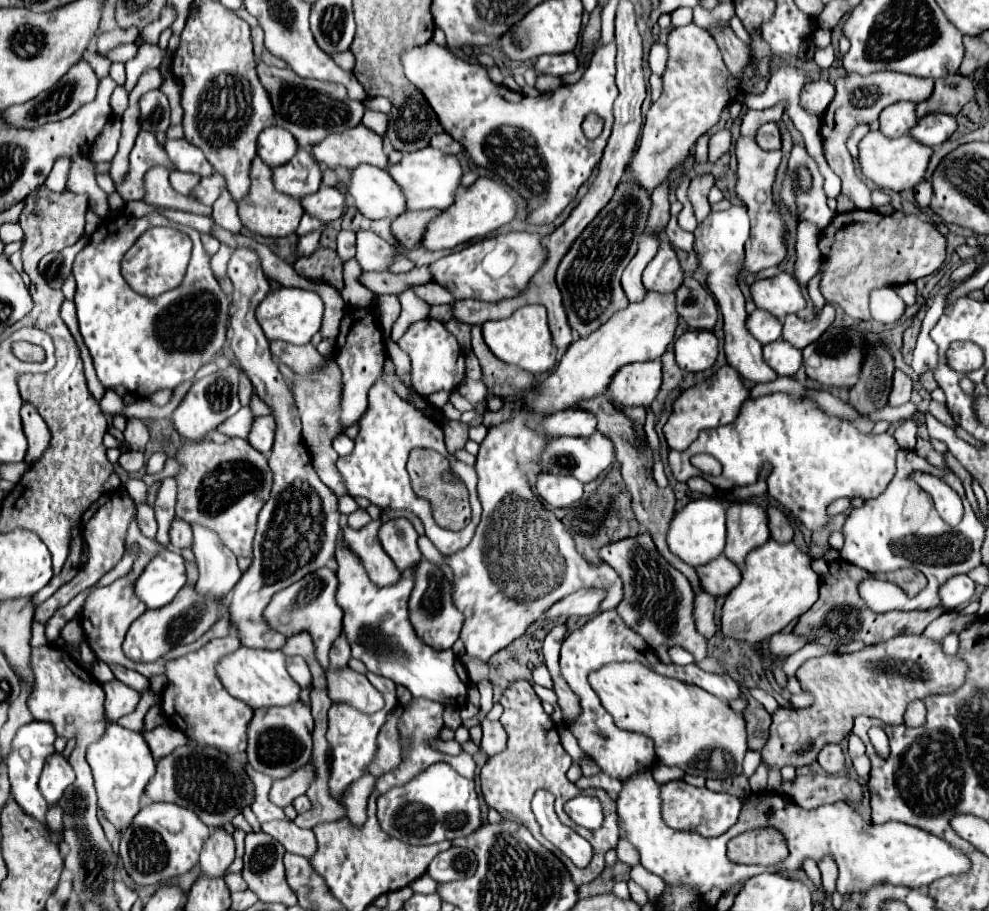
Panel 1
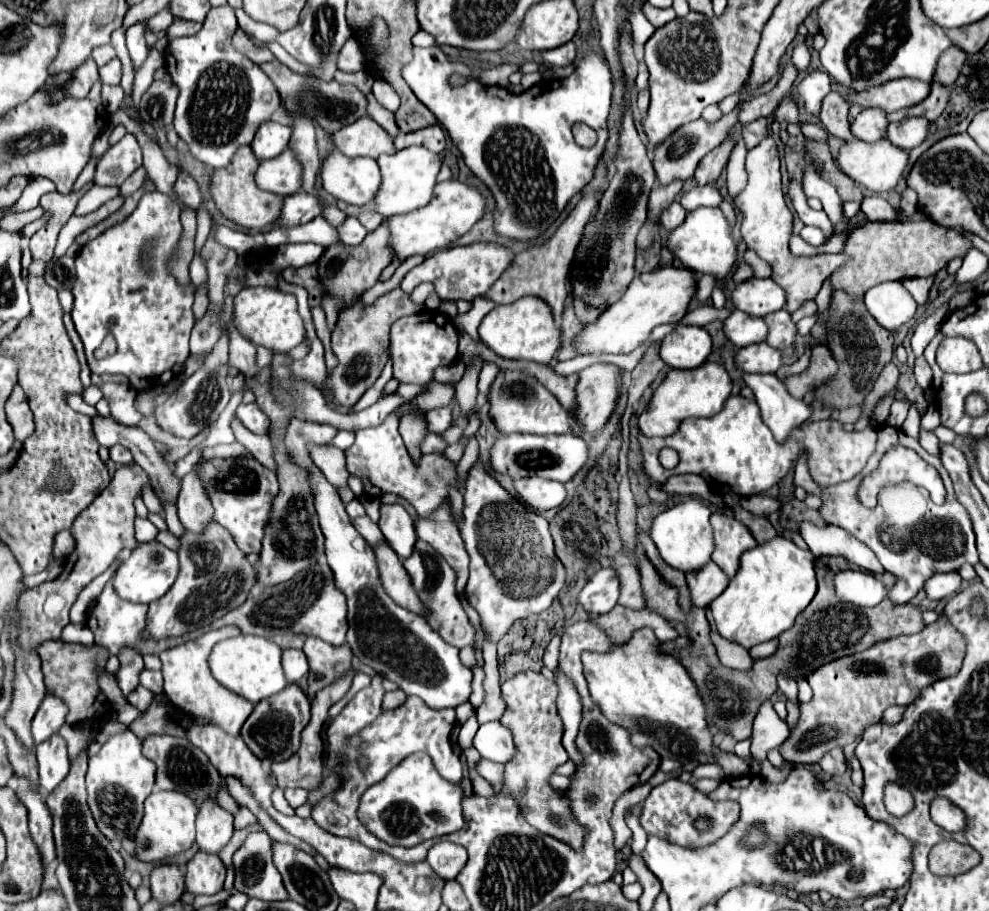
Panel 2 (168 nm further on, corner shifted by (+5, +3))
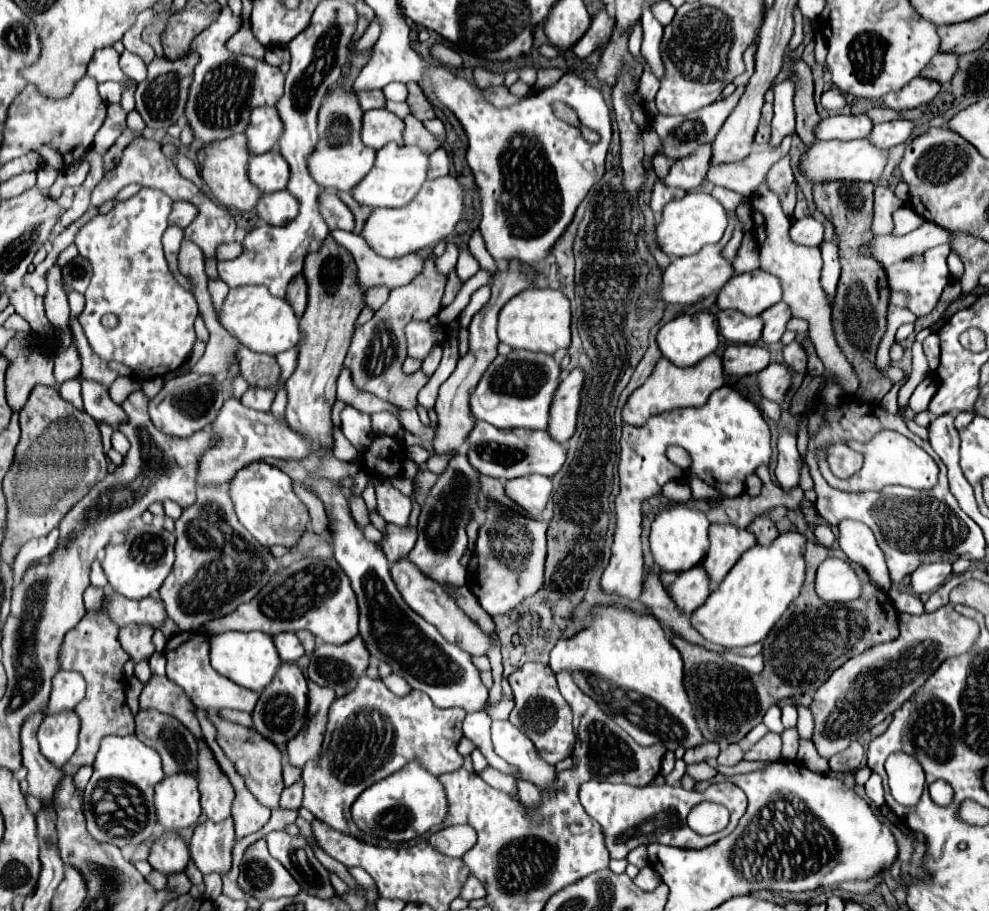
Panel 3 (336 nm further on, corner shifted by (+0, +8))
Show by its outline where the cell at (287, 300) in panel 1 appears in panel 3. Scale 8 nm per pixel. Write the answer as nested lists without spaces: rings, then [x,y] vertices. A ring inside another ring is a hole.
[[[238,287],[230,289],[224,307],[220,311],[220,323],[238,337],[248,349],[266,355],[278,355],[286,349],[292,349],[300,341],[300,325],[298,319],[286,303],[286,299],[278,299],[266,291],[266,287]]]

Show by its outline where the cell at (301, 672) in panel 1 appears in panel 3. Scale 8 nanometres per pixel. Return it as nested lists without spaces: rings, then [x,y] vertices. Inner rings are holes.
[[[278,633],[274,635],[274,643],[284,663],[296,663],[304,655],[304,647],[294,633]]]

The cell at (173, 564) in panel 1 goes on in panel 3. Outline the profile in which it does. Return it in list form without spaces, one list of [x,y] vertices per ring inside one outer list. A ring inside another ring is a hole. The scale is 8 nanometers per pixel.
[[[134,521],[126,533],[124,543],[106,547],[102,569],[104,575],[108,577],[110,587],[128,599],[144,599],[154,591],[158,591],[174,565],[174,543],[176,537],[166,529],[158,529],[154,525],[144,525],[142,521]]]

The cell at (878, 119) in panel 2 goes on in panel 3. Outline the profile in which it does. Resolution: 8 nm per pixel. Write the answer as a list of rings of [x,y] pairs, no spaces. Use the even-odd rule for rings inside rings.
[[[866,113],[858,115],[834,115],[826,117],[820,121],[816,129],[816,137],[826,141],[826,139],[842,139],[842,141],[852,141],[852,139],[864,139],[870,135],[874,123]]]

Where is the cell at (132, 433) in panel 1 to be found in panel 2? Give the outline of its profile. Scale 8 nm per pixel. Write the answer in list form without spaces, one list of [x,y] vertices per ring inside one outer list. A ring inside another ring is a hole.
[[[91,374],[91,382],[95,386],[101,388],[103,398],[109,400],[109,408],[111,408],[111,416],[125,424],[125,426],[137,426],[139,420],[143,418],[135,408],[133,408],[133,400],[135,400],[135,388],[131,384],[113,384],[113,382],[103,382],[97,374]]]

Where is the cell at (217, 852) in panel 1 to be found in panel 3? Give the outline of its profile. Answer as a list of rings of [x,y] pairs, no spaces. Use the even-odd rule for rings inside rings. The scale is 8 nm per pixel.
[[[198,741],[198,747],[200,747],[200,755],[198,755],[200,785],[198,785],[198,789],[200,789],[202,815],[204,815],[204,819],[220,823],[232,815],[234,789],[232,789],[228,777],[218,767],[208,745],[204,741]]]

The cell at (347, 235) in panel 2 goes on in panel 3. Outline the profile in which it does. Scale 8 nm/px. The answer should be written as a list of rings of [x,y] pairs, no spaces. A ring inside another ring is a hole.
[[[324,189],[320,211],[330,229],[354,231],[354,215],[350,215],[350,209],[338,199],[334,189]]]

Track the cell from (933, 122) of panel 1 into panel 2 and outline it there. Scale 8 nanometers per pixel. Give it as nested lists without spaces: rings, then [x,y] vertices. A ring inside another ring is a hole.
[[[905,118],[897,124],[889,124],[885,138],[901,150],[911,150],[919,146],[927,136],[927,120],[921,118]]]

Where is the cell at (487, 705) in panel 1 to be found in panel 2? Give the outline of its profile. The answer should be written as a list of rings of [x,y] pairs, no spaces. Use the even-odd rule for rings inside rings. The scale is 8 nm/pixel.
[[[471,716],[471,718],[461,726],[461,730],[459,730],[459,740],[457,740],[459,746],[461,746],[461,750],[469,750],[469,748],[473,746],[473,736],[475,736],[477,728],[479,728],[479,722],[477,722],[475,716]]]

